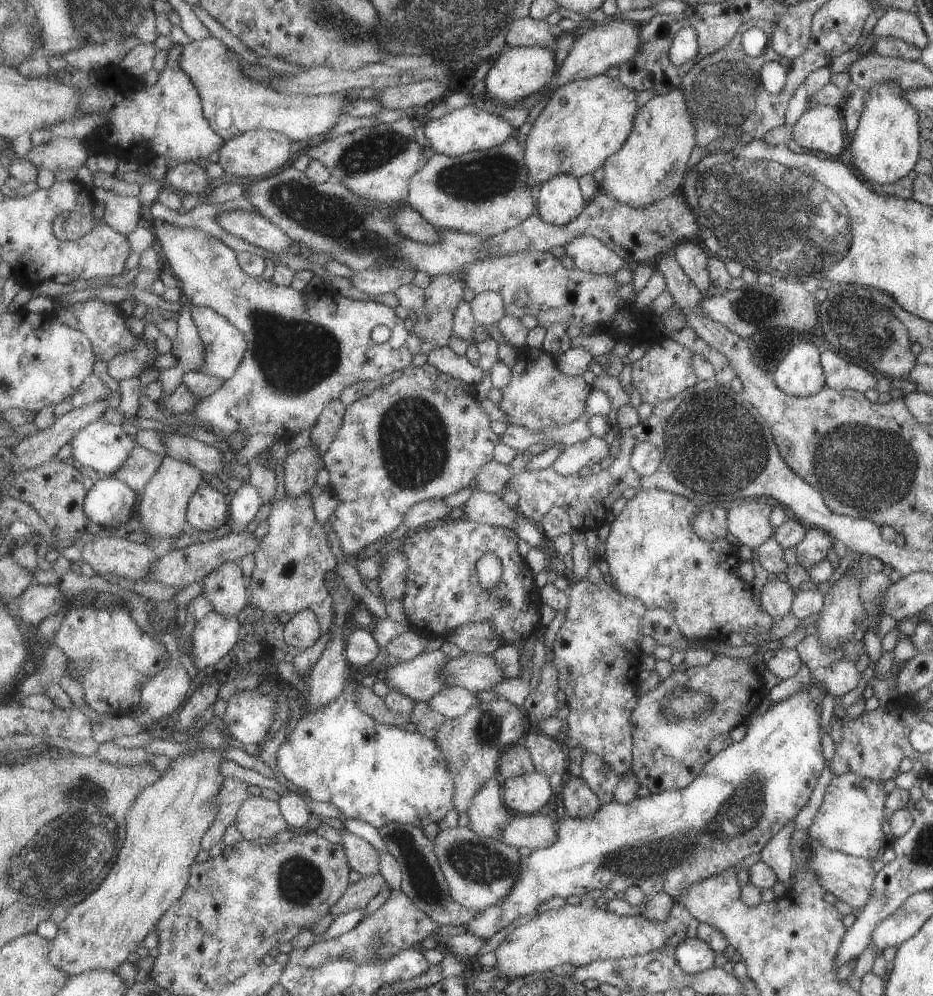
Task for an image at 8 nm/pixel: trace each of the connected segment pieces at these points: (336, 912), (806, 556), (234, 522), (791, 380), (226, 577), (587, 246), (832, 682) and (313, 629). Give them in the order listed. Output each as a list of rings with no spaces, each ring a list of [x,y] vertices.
[[[381,874],[363,877],[356,884],[350,884],[345,896],[331,908],[330,914],[337,917],[355,909],[363,910],[369,904],[369,900],[373,900],[380,891],[386,888],[391,891]]]
[[[808,528],[803,539],[794,548],[796,564],[809,570],[813,564],[823,561],[827,550],[831,548],[831,540],[823,530]]]
[[[249,480],[243,482],[230,503],[230,532],[235,534],[245,532],[247,525],[257,516],[262,505],[263,496],[259,494],[259,490]]]
[[[811,342],[793,345],[772,371],[773,384],[789,396],[813,396],[823,386],[819,350]]]
[[[225,562],[204,579],[202,595],[225,618],[236,618],[250,604],[241,562]]]
[[[593,236],[575,238],[565,249],[566,255],[573,259],[576,268],[585,272],[613,275],[628,265],[601,240]]]
[[[837,660],[837,662],[833,662],[833,664],[829,664],[829,666],[825,666],[823,673],[823,683],[825,684],[827,692],[829,695],[836,698],[834,701],[837,703],[837,699],[839,696],[843,696],[843,694],[847,694],[852,688],[854,688],[860,679],[860,667],[853,663],[851,660]]]
[[[307,609],[293,615],[284,628],[284,639],[300,652],[316,644],[323,634],[317,614]]]

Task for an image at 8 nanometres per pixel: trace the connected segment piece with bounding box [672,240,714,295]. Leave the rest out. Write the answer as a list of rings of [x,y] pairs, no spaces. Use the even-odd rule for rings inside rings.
[[[685,240],[677,244],[672,253],[683,273],[701,294],[706,295],[707,290],[714,285],[709,280],[709,258],[705,255],[705,250],[701,250],[692,240]]]

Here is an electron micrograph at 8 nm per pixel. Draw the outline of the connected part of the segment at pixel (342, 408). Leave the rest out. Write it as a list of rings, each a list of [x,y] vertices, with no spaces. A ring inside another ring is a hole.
[[[334,399],[321,414],[317,425],[314,426],[311,433],[312,444],[315,444],[323,455],[329,450],[329,446],[337,438],[339,430],[343,427],[348,407],[340,399]]]

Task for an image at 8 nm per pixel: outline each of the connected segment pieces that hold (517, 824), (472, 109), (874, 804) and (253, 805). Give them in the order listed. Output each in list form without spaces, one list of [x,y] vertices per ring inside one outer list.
[[[513,814],[505,826],[499,841],[513,847],[525,847],[531,851],[553,846],[559,834],[559,820],[541,814]]]
[[[472,105],[447,112],[442,118],[427,122],[424,127],[424,135],[430,147],[436,153],[449,157],[461,157],[474,151],[490,150],[509,140],[511,134],[513,134],[513,126],[505,118]]]
[[[851,772],[835,775],[825,788],[825,795],[813,822],[807,828],[807,834],[827,850],[875,861],[887,837],[887,834],[881,834],[883,800],[883,784]]]
[[[261,795],[250,796],[243,806],[241,806],[240,814],[237,816],[236,829],[241,833],[242,837],[249,841],[269,841],[278,833],[286,831],[289,828],[287,820],[280,806],[280,802],[267,800]]]

